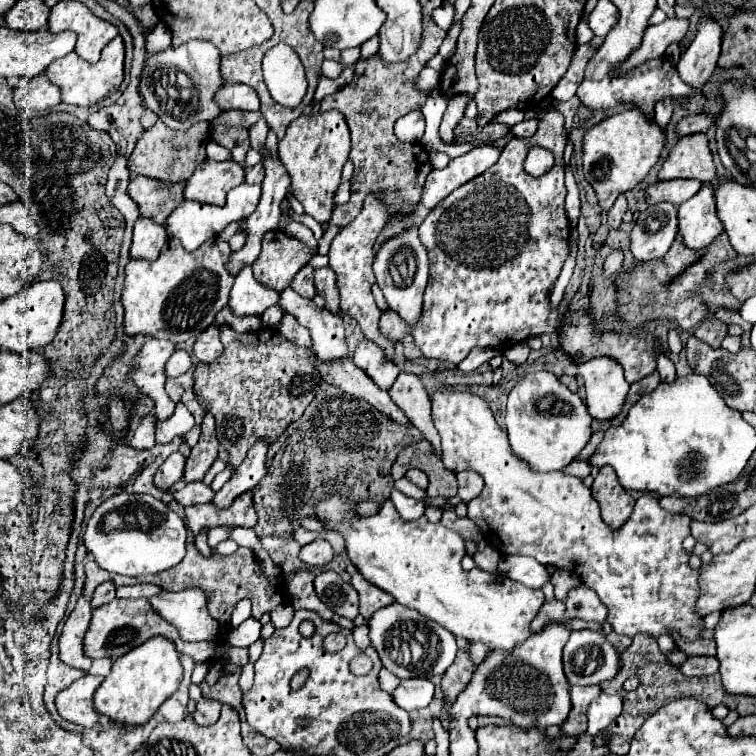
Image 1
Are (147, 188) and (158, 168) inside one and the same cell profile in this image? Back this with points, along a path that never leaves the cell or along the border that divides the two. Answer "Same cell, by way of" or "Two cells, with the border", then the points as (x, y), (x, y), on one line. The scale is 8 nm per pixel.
Two cells, with the border (132, 175), (136, 174), (151, 177), (163, 181), (164, 183), (180, 182), (183, 180), (187, 180)

